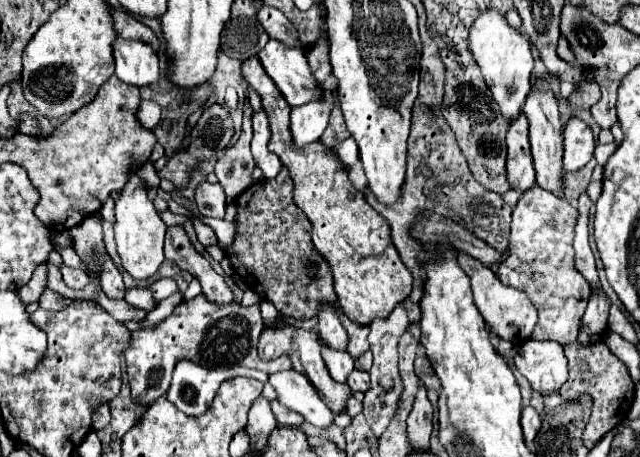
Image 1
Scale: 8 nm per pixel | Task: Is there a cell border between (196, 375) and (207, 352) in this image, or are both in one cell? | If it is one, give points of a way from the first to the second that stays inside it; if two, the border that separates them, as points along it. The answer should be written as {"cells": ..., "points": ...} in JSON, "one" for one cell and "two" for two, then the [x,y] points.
{"cells":"two","points":[[166,397],[171,387],[175,366],[180,361],[190,360],[190,363],[200,364],[205,368],[243,366],[243,368],[260,370],[270,375]]}

